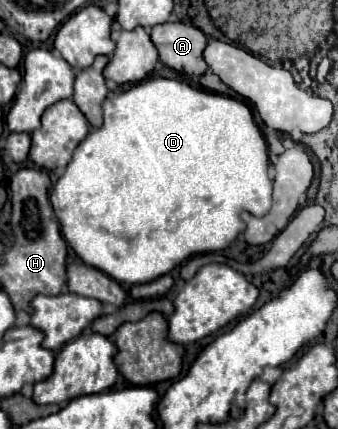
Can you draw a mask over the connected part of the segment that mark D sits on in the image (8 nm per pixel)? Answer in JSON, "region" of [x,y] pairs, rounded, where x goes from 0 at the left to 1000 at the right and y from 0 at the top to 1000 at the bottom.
{"region":[[[441,182],[376,214],[358,214],[352,224],[317,228],[305,238],[305,270],[311,284],[299,298],[269,308],[216,354],[216,373],[198,382],[192,406],[169,420],[151,448],[151,476],[163,490],[163,503],[175,508],[180,522],[180,545],[198,555],[204,573],[240,597],[240,606],[346,657],[376,657],[376,662],[429,662],[447,657],[482,639],[500,639],[512,625],[559,606],[571,592],[601,592],[601,587],[642,587],[666,583],[707,541],[725,536],[725,517],[713,513],[713,494],[743,494],[749,503],[784,503],[802,485],[802,420],[796,420],[796,364],[790,364],[790,331],[749,284],[749,266],[737,247],[725,247],[707,233],[583,210],[565,205],[559,196],[541,196],[530,186],[506,182]]]}

